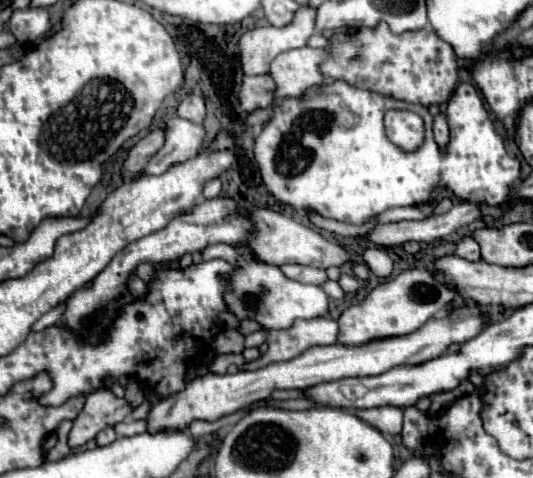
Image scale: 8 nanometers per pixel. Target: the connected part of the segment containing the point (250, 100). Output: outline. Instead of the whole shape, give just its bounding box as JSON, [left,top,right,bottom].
[238,74,274,110]

